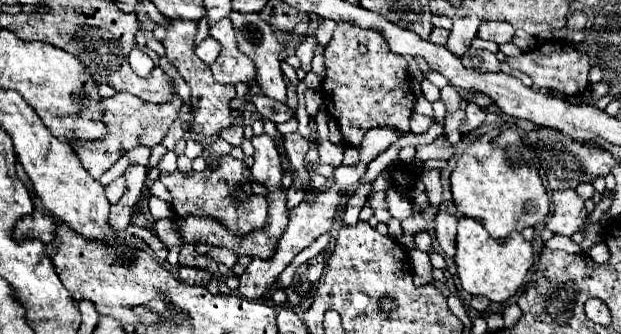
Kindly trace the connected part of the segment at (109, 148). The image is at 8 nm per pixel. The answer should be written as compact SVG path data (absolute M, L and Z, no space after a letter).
M115 93L113 97L103 99L103 105L105 105L103 119L105 119L109 135L99 141L75 141L73 143L77 157L81 159L83 167L89 171L89 175L93 179L99 179L121 157L123 149L129 151L139 145L155 147L163 139L163 135L169 131L171 123L175 121L175 117L183 105L183 99L175 93L169 103L145 103L143 99L137 99L135 95Z

